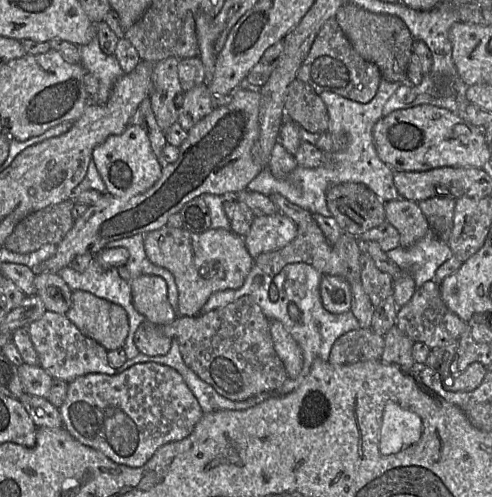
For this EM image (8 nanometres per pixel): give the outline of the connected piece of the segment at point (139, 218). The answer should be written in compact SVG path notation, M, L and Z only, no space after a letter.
M237 87L233 90L233 99L228 105L216 108L212 113L195 124L189 131L187 139L179 147L179 157L174 163L163 165L160 179L146 192L130 197L115 197L108 193L74 221L73 227L57 245L56 253L45 261L38 271L58 273L70 265L71 261L84 254L97 255L110 242L145 234L164 227L173 214L179 213L189 201L203 194L234 195L247 189L248 184L264 169L256 162L252 149L259 138L259 109L261 95L258 90Z

